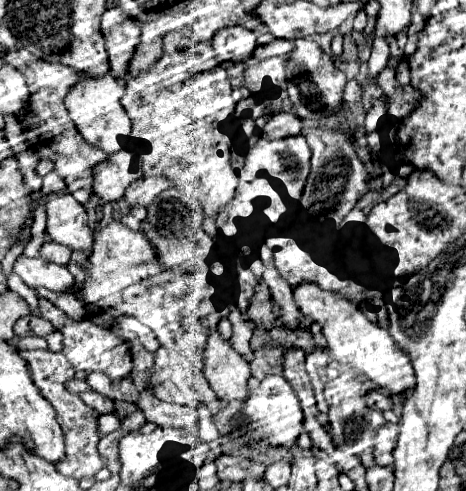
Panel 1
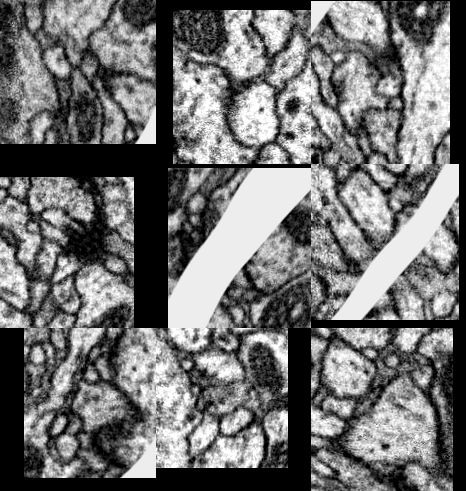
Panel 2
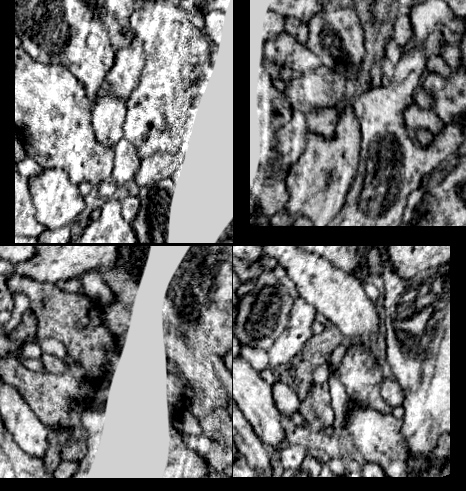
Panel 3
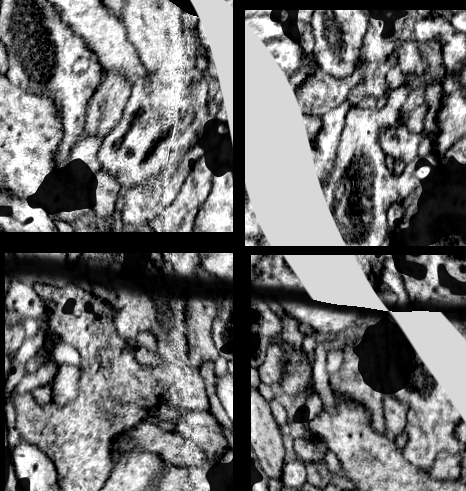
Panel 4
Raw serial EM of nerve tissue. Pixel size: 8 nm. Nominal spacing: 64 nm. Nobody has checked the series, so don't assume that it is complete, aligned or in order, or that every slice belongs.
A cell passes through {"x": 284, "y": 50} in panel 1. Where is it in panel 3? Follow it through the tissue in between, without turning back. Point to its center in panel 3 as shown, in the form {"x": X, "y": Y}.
{"x": 298, "y": 29}

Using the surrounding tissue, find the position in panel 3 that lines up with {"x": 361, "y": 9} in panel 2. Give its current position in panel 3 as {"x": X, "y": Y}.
{"x": 362, "y": 315}

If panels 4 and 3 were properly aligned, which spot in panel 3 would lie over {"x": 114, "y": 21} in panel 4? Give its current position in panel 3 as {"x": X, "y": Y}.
{"x": 118, "y": 13}

